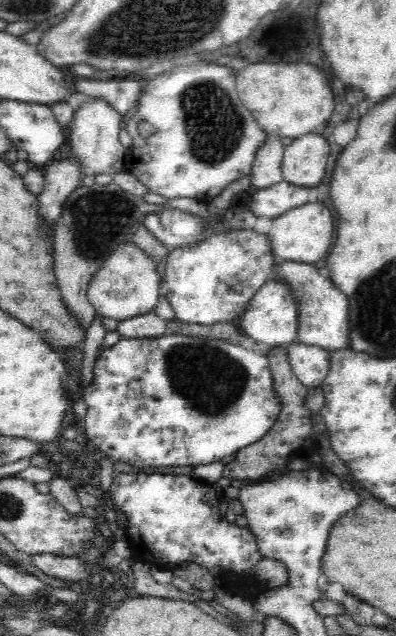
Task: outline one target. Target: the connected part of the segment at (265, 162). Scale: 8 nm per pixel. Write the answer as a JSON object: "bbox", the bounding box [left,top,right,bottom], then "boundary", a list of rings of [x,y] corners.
{"bbox":[250,135,284,190],"boundary":[[[276,135],[268,136],[264,145],[256,151],[256,159],[250,171],[252,182],[258,190],[266,190],[283,181],[282,159],[284,157],[284,145]]]}

